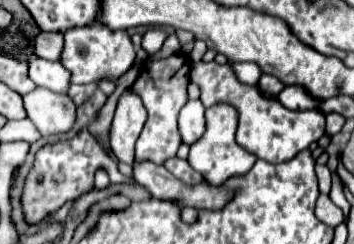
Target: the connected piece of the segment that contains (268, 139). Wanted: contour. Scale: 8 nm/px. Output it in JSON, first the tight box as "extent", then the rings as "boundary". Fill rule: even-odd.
{"extent":[190,61,326,165],"boundary":[[[199,61],[190,69],[190,79],[200,87],[200,100],[207,109],[216,101],[228,101],[234,105],[240,113],[238,121],[238,133],[236,141],[242,145],[248,153],[256,155],[258,159],[270,161],[274,165],[294,159],[302,149],[310,147],[314,141],[318,141],[324,135],[326,119],[320,111],[290,111],[286,109],[277,98],[267,97],[257,85],[247,85],[237,79],[230,63],[218,65],[216,61],[204,63]]]}

